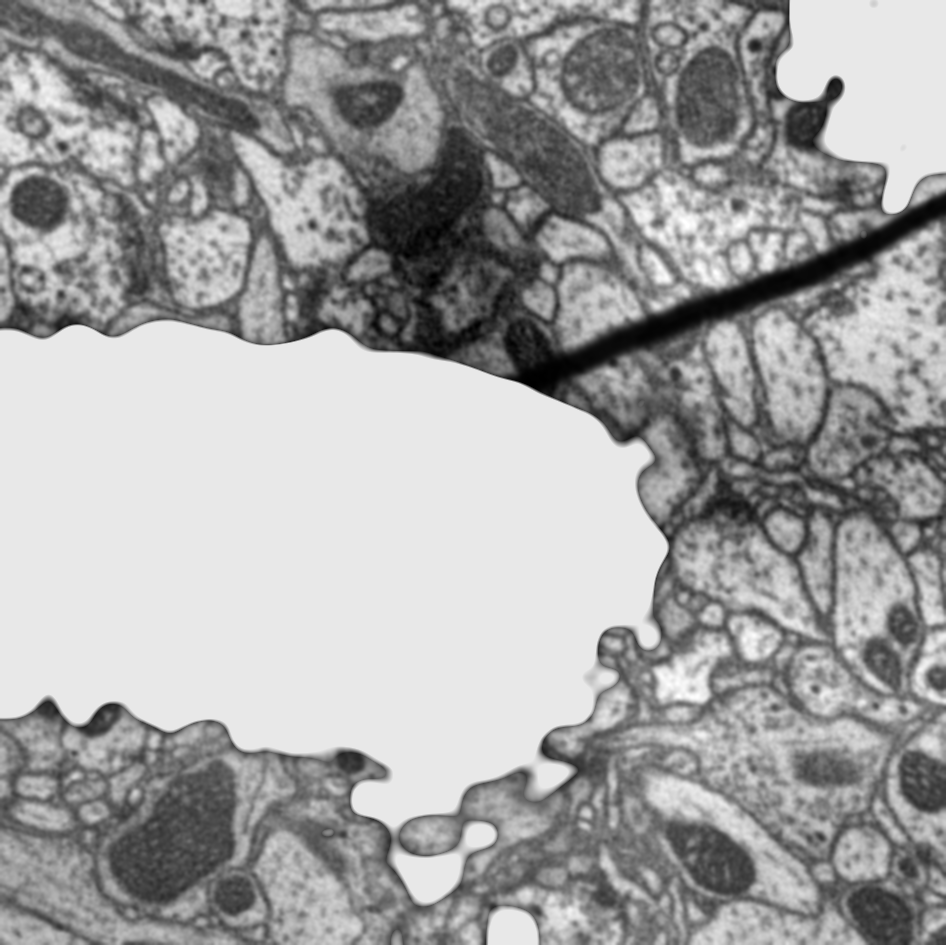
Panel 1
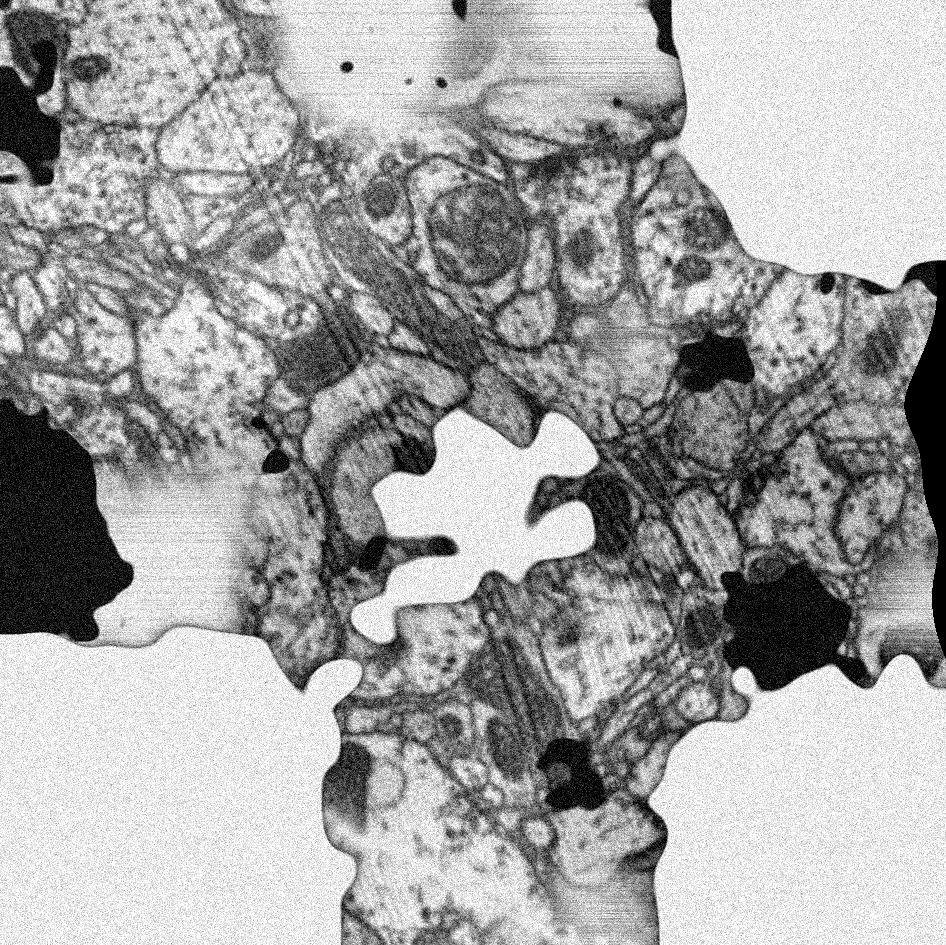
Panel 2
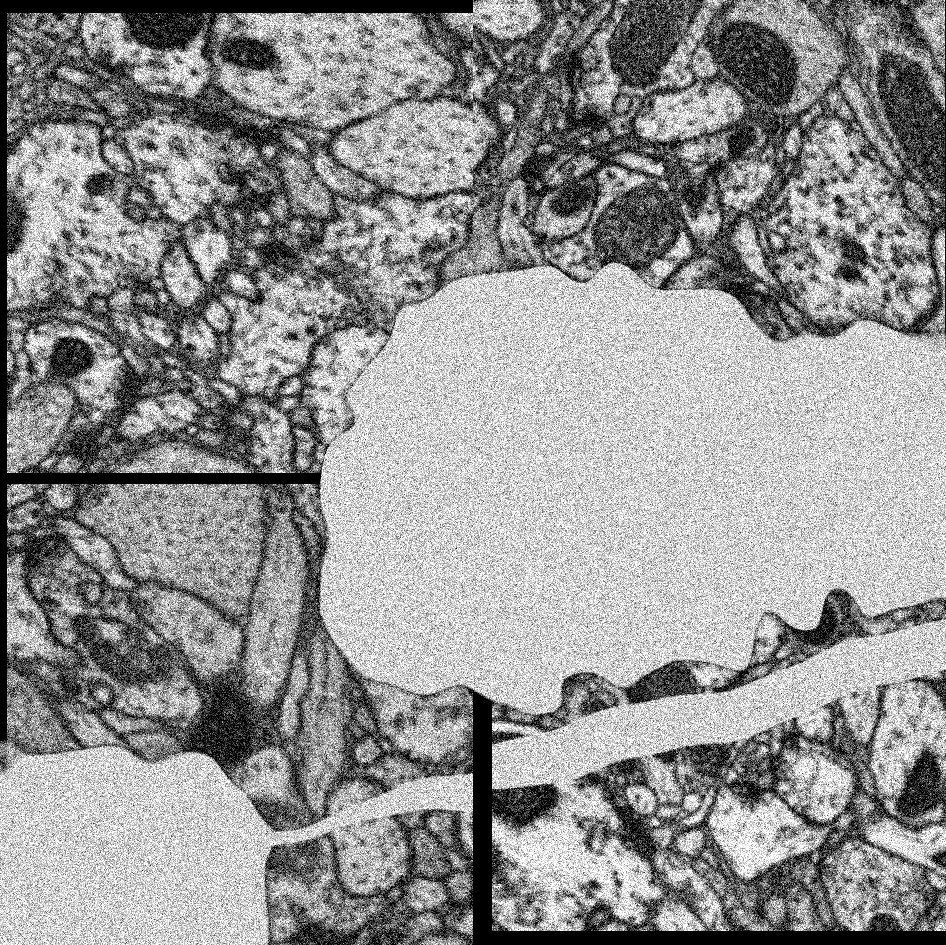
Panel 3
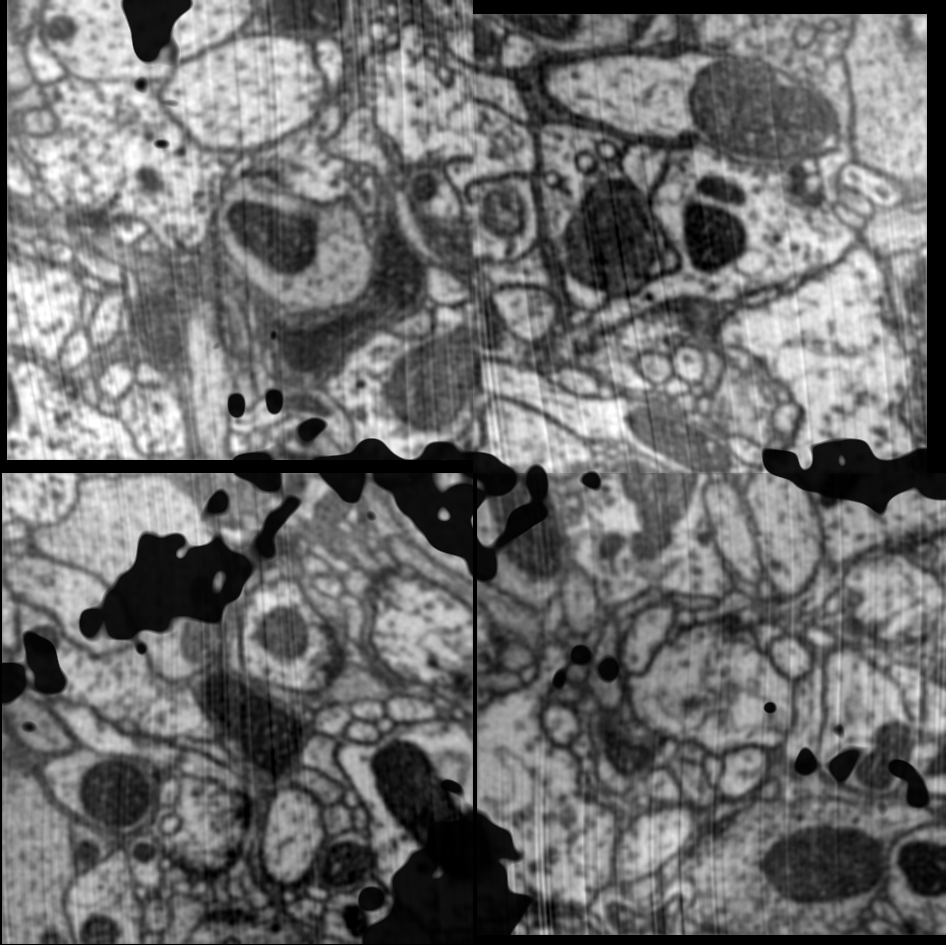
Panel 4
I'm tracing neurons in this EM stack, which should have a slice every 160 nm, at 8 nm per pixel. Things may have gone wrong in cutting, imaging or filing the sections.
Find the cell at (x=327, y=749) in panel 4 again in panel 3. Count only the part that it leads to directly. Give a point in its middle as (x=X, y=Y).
(x=401, y=778)

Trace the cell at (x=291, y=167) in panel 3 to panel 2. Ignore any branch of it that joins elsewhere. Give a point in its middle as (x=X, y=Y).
(x=163, y=209)

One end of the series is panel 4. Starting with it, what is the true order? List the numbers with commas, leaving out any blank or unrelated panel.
4, 1, 2, 3

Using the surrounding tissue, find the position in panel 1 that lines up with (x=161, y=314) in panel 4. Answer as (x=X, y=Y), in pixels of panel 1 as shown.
(x=226, y=159)

